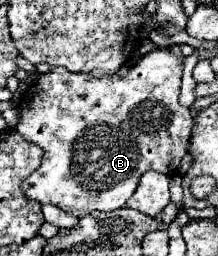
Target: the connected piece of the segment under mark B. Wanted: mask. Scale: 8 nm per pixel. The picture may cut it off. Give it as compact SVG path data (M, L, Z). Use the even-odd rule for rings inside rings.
M158 49L136 63L126 77L92 77L92 73L72 73L64 67L52 67L50 73L40 75L24 93L20 123L16 125L16 131L26 141L34 141L44 151L42 165L22 181L24 197L40 205L56 205L68 215L84 217L96 209L122 209L148 169L174 175L188 151L188 139L194 127L190 111L178 103L182 69L184 61L172 49Z

